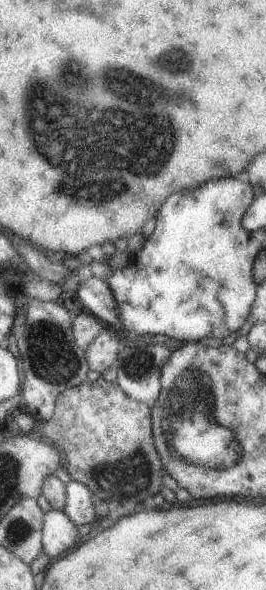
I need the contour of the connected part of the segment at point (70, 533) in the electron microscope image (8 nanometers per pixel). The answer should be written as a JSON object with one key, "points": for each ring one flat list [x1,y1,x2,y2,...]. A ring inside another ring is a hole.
{"points":[[52,509,43,518,43,551,49,558,66,554,72,546,76,546,82,537,78,533,78,525,74,524,62,511]]}

